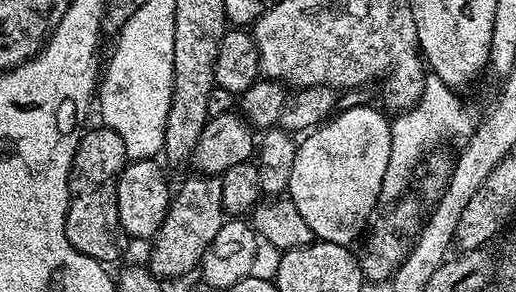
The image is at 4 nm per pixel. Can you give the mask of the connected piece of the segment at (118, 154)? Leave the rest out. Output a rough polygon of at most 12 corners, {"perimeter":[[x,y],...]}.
{"perimeter":[[114,130],[79,137],[64,233],[105,266],[126,237],[116,183],[129,163]]}

